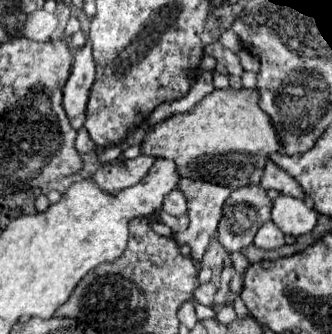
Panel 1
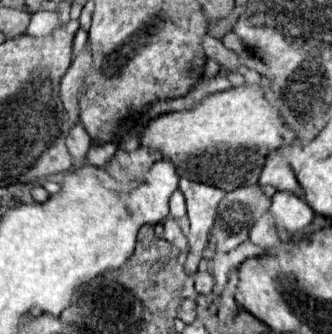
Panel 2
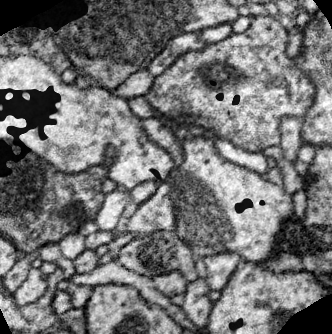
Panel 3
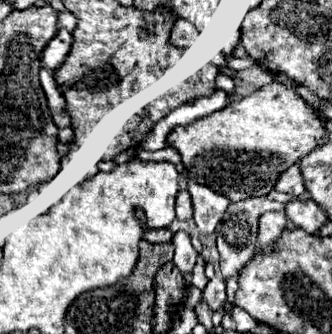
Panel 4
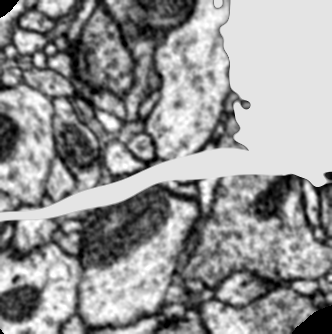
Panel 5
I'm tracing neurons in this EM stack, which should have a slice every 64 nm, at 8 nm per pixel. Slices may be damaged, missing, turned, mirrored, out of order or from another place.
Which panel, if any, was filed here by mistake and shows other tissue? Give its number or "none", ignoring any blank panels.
none

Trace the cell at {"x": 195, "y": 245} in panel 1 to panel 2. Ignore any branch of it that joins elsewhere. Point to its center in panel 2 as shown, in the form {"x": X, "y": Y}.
{"x": 202, "y": 201}

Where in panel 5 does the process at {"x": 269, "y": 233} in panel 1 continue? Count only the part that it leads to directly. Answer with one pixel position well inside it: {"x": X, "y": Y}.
{"x": 60, "y": 180}

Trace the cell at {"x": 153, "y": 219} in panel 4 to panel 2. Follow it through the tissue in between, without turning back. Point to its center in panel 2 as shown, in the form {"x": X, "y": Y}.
{"x": 40, "y": 256}

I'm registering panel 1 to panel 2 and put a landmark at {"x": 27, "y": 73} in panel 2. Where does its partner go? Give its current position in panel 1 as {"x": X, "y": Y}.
{"x": 24, "y": 79}

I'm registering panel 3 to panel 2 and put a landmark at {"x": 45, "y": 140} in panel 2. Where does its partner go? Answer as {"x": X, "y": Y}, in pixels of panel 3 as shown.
{"x": 122, "y": 56}

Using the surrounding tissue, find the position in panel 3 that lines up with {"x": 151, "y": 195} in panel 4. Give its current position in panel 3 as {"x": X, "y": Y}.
{"x": 136, "y": 157}

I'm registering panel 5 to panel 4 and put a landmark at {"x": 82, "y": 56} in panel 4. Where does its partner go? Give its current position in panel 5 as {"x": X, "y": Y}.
{"x": 292, "y": 218}

